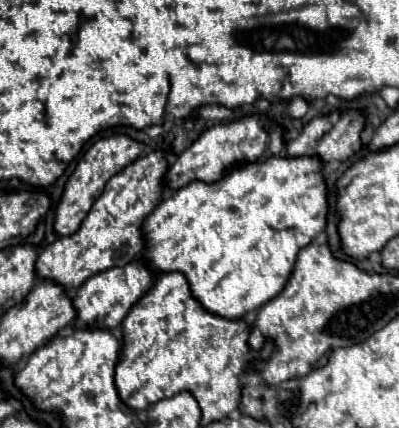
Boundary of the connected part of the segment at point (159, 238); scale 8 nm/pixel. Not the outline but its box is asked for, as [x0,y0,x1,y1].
[141,158,327,320]

